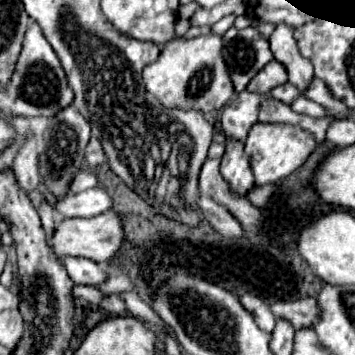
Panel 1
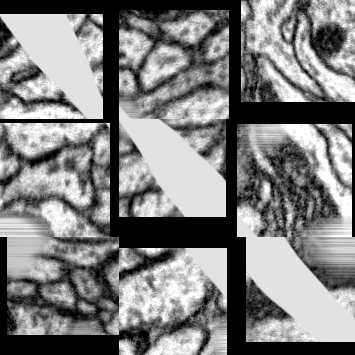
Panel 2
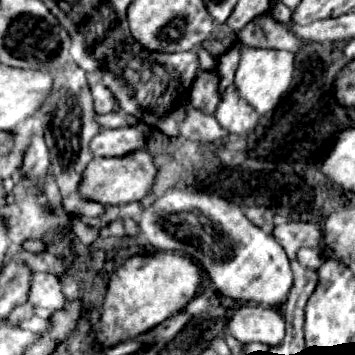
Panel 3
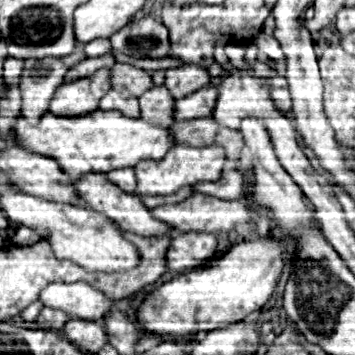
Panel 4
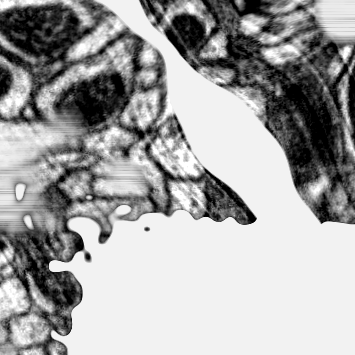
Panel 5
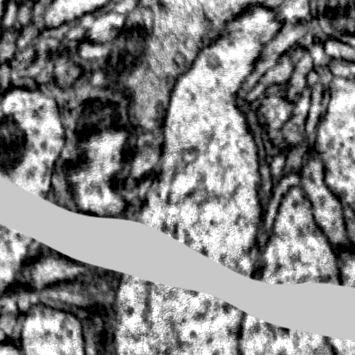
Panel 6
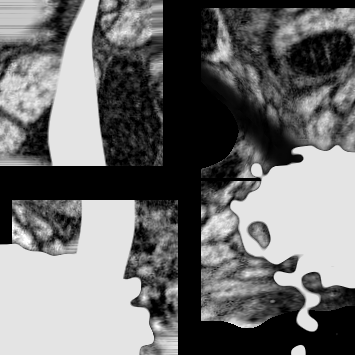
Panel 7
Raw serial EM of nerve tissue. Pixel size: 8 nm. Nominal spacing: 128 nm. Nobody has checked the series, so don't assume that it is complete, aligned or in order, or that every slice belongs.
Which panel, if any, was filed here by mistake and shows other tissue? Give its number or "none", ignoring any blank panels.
6

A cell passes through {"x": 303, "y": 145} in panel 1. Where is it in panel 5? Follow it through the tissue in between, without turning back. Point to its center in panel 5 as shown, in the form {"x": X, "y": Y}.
{"x": 181, "y": 151}

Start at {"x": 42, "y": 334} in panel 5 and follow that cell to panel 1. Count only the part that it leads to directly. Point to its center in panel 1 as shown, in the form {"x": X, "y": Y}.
{"x": 7, "y": 327}

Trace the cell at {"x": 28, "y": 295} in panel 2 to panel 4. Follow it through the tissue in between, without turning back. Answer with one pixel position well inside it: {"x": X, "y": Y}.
{"x": 48, "y": 319}

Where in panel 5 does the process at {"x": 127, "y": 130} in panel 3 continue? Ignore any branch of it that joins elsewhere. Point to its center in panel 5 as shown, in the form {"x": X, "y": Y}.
{"x": 103, "y": 188}

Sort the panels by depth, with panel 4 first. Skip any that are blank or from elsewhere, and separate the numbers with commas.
4, 2, 5, 7, 3, 1

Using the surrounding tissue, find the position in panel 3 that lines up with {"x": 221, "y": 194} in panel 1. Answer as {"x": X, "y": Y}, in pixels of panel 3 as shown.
{"x": 222, "y": 120}

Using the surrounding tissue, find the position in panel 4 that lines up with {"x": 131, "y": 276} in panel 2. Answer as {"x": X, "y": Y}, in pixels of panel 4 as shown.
{"x": 166, "y": 283}

